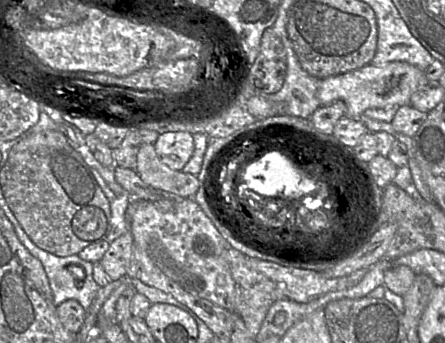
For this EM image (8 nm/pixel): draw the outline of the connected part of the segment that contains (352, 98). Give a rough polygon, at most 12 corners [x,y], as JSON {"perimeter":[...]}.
{"perimeter":[[402,61],[368,64],[319,80],[321,105],[342,101],[346,116],[410,105],[429,85]]}

